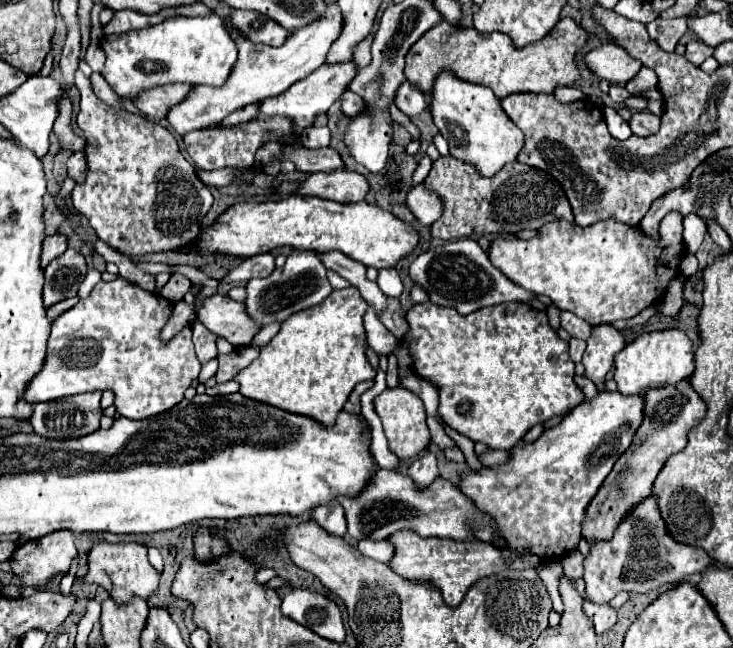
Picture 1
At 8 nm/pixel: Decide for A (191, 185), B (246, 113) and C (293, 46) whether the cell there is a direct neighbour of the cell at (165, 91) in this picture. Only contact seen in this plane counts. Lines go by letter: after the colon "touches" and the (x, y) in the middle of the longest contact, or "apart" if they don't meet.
A: touches (150, 118)
B: apart
C: touches (178, 102)

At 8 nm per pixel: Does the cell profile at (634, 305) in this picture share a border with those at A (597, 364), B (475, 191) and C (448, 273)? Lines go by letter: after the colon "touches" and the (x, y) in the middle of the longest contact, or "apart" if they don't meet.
A: touches (601, 323)
B: touches (555, 220)
C: touches (506, 277)

